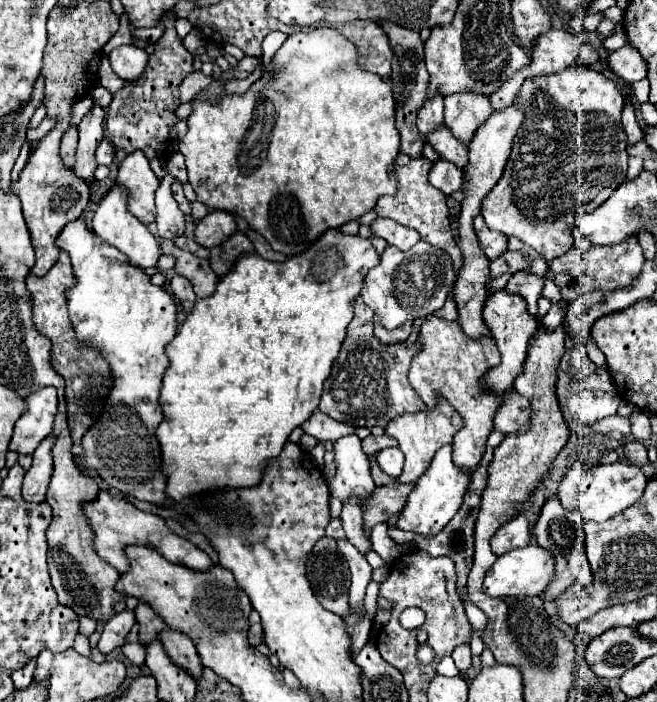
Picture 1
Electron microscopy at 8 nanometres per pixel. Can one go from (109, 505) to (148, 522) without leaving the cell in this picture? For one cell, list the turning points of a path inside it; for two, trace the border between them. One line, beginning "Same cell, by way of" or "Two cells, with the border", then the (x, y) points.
Same cell, by way of (129, 513)

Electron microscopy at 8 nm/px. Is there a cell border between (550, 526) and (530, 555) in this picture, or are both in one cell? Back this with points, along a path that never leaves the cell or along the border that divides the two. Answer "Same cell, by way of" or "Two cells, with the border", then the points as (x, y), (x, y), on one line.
Two cells, with the border (537, 544), (550, 550), (555, 557), (555, 577), (553, 583), (549, 584), (549, 587), (545, 590), (543, 597)

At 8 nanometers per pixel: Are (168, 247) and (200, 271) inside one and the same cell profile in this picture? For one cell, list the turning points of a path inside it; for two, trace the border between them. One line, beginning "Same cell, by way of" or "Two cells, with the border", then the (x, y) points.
Same cell, by way of (181, 260), (187, 269)

